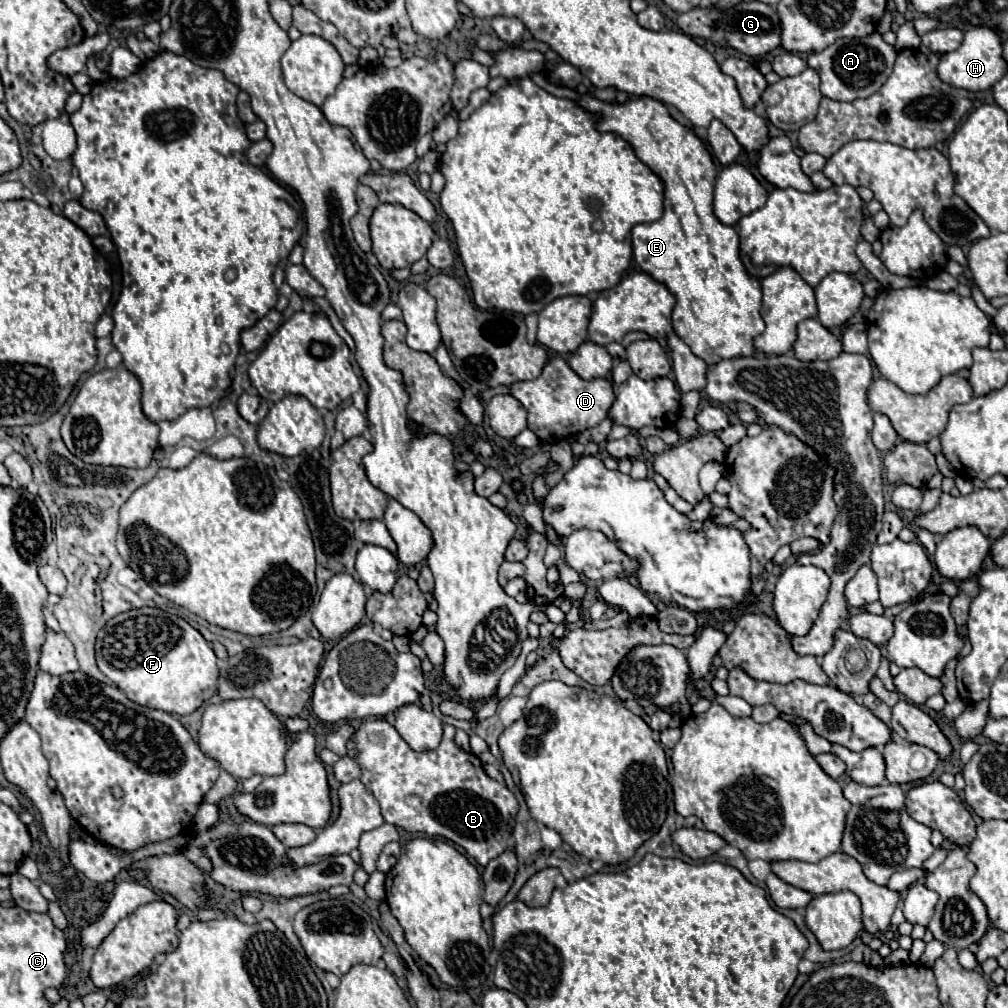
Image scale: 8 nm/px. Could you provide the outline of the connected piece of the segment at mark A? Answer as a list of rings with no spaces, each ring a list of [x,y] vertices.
[[[870,33],[868,37],[842,37],[824,51],[808,55],[808,67],[820,73],[820,93],[834,101],[854,101],[874,95],[892,73],[896,61],[896,49],[888,45],[882,35]]]

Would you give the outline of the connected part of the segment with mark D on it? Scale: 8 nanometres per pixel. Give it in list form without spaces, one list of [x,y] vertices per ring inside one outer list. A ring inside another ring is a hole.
[[[554,357],[544,367],[544,373],[532,381],[518,381],[510,387],[512,395],[528,411],[528,429],[538,435],[538,439],[550,443],[558,439],[574,439],[578,433],[596,427],[608,417],[608,411],[614,403],[612,383],[606,379],[584,381],[580,379],[564,359]]]

